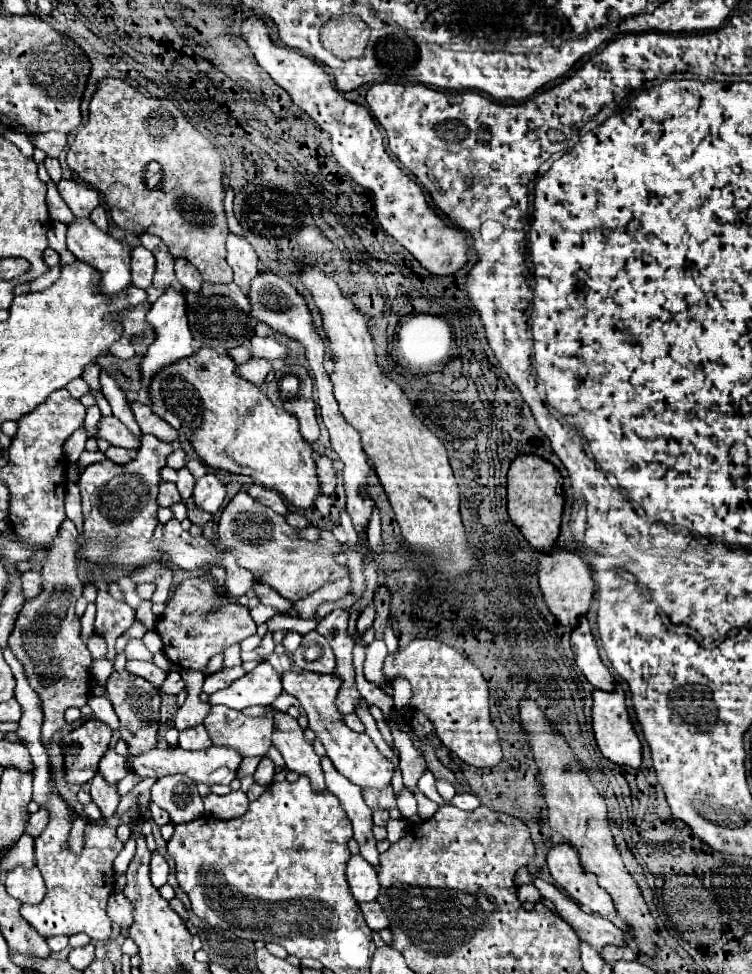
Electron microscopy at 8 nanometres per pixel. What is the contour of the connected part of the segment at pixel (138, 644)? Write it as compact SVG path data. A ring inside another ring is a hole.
M130 638L124 648L124 654L128 660L152 660L152 654L146 650L140 638Z

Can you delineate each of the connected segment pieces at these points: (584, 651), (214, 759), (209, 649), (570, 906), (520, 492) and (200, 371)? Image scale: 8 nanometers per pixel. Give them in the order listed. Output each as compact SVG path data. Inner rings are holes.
M580 616L578 626L572 630L570 644L572 644L572 650L574 650L576 666L584 672L586 680L598 690L608 692L610 688L614 688L614 678L612 678L610 670L600 660L598 648L594 644L594 636L592 636L588 620L584 616Z
M176 746L176 748L166 748L166 750L154 748L152 752L146 752L138 758L134 758L130 768L142 778L148 778L148 776L162 778L168 774L184 774L184 776L192 778L194 782L214 786L214 784L230 784L236 778L236 770L238 770L240 762L242 762L240 754L232 748L212 746L212 748L204 748L204 750L184 750L184 748Z
M198 576L184 580L176 588L174 596L166 602L164 614L158 618L156 632L164 640L164 654L170 662L178 664L180 668L204 670L214 654L220 654L228 646L256 634L256 624L248 614L248 608L240 606L238 600L228 594L224 584L212 576ZM224 594L228 596L228 604L224 604Z
M532 878L532 884L538 888L542 900L550 900L554 904L556 914L574 928L574 932L582 942L590 944L592 948L604 948L606 944L620 946L624 942L624 934L620 928L616 928L610 920L604 920L602 916L582 910L574 900L564 896L554 884L544 882L542 878Z
M520 454L508 470L508 516L530 542L530 546L540 552L550 552L560 532L564 498L556 494L558 482L560 472L556 470L556 466L536 454Z
M200 348L190 358L162 368L150 386L152 410L164 418L172 428L182 430L190 440L196 454L210 468L226 470L232 474L250 476L256 484L262 484L278 492L296 510L314 510L314 502L320 494L320 482L312 458L312 446L300 436L298 420L284 408L276 408L258 386L240 378L234 372L236 364L226 352L212 348Z

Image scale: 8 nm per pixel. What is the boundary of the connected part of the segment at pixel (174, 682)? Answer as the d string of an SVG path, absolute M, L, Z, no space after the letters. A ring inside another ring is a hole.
M168 672L168 676L164 678L162 686L158 688L158 692L164 692L164 694L178 694L182 688L184 688L184 680L182 680L180 672Z

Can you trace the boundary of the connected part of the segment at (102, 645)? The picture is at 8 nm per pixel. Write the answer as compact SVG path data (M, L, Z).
M90 638L88 640L88 650L92 654L92 660L100 660L106 656L106 642L102 638Z

